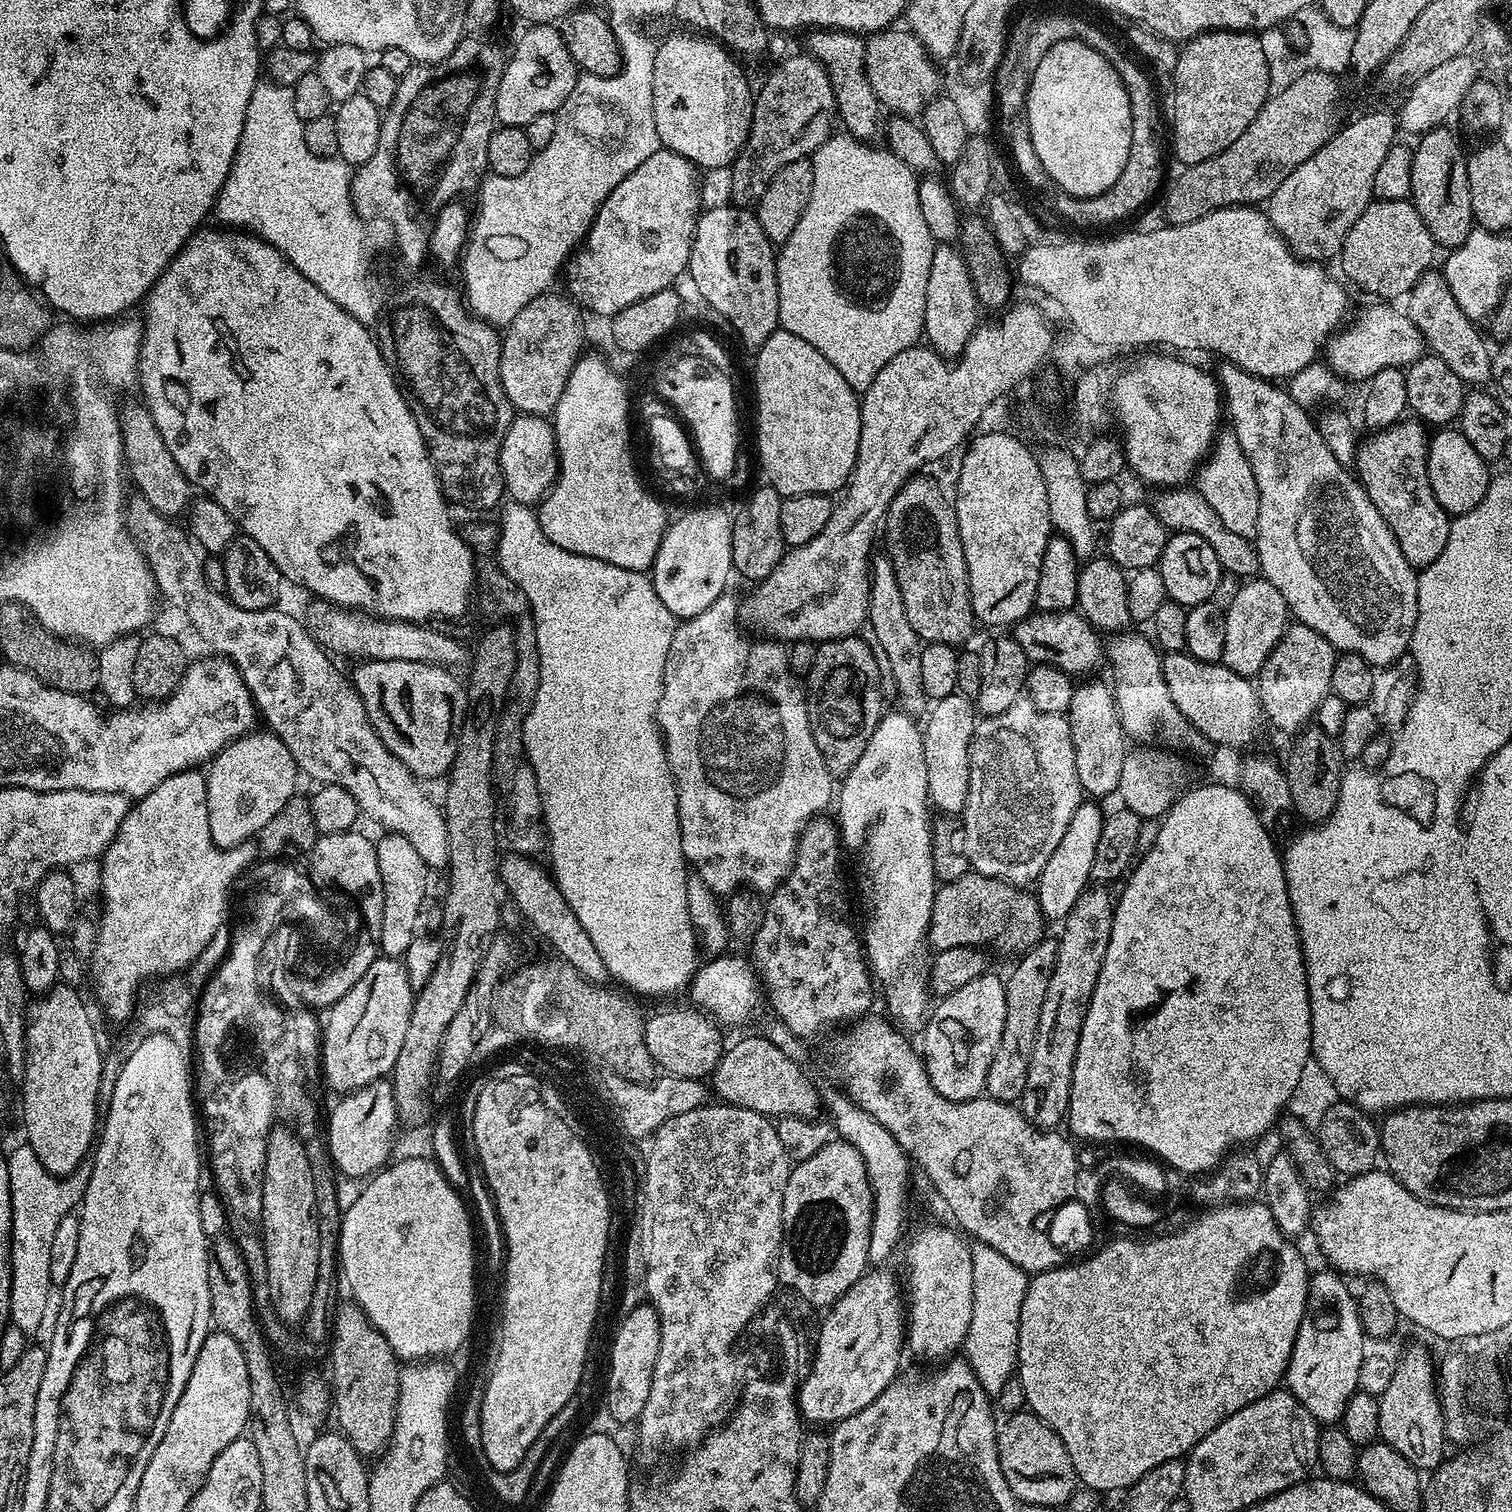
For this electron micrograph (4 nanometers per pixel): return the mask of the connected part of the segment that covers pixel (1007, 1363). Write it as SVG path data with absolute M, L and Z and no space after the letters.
M973 1243L971 1249L974 1272L974 1312L970 1318L968 1337L964 1339L962 1345L962 1356L974 1370L974 1378L978 1378L982 1390L987 1396L994 1398L1002 1390L1002 1386L1006 1386L1006 1382L1013 1379L1016 1372L1022 1298L1026 1298L1030 1276L1018 1266L1014 1266L1014 1262L1010 1262L1010 1258L1002 1258L1002 1254L998 1254L998 1250L994 1250L990 1246Z

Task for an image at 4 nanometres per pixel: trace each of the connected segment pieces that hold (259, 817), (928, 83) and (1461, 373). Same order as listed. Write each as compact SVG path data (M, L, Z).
M253 730L246 736L239 736L232 744L227 744L207 765L204 781L206 782L206 810L210 818L210 838L219 848L233 848L244 840L253 839L297 795L296 776L298 769L290 750L271 730Z
M893 26L883 32L871 33L864 45L864 65L866 78L870 78L870 86L874 86L874 94L887 111L889 108L889 113L919 117L941 91L942 72L937 61L929 56L915 34L903 27Z
M1436 270L1425 272L1422 279L1413 286L1408 293L1404 305L1404 310L1413 324L1416 325L1422 334L1427 347L1433 355L1442 359L1442 362L1458 375L1458 378L1468 386L1484 386L1484 383L1489 383L1492 377L1492 352L1486 344L1487 339L1478 332L1478 326L1467 316L1464 311L1458 306L1454 296L1452 296L1447 282L1443 275Z

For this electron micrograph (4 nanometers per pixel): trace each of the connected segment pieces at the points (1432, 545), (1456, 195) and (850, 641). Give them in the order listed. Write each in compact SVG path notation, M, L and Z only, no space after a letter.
M1401 419L1388 428L1373 431L1365 440L1363 437L1356 449L1354 465L1370 502L1374 502L1386 526L1390 526L1406 562L1417 570L1423 570L1446 550L1450 534L1448 512L1438 506L1438 498L1434 498L1434 490L1430 490L1429 439L1429 429L1421 421Z
M1448 126L1431 128L1415 141L1410 166L1410 190L1410 203L1418 210L1422 222L1426 222L1426 230L1430 230L1432 241L1444 250L1459 247L1474 228L1474 221L1466 152L1460 149L1455 134Z
M859 635L823 641L816 649L812 668L806 674L806 695L810 730L833 777L843 777L862 758L870 734L886 711L886 697L880 689L877 663Z

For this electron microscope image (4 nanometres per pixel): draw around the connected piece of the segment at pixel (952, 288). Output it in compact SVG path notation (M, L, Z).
M935 245L926 284L924 338L927 345L947 360L957 359L965 350L966 342L977 330L981 319L979 311L981 309L978 307L976 288L972 284L967 259L953 245Z

